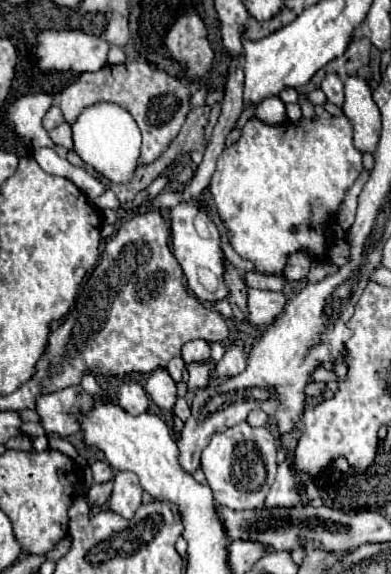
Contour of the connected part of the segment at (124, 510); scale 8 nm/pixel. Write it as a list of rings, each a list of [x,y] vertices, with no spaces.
[[[117,472],[113,478],[113,492],[109,498],[109,508],[123,518],[133,518],[141,506],[143,488],[133,472]]]

